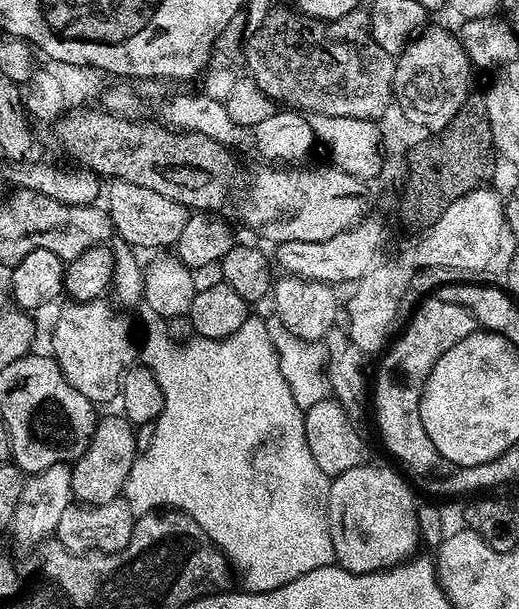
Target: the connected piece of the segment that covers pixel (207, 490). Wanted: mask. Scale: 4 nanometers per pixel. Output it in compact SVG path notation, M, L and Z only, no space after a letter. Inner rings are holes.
M144 304L144 305L143 305L143 306L142 306L142 309L141 309L141 311L142 311L142 312L143 312L143 341L142 341L142 337L141 337L141 344L140 344L140 345L139 345L139 346L138 346L138 349L137 349L137 357L138 357L138 360L139 360L139 361L140 361L140 362L142 362L142 364L144 364L144 365L146 365L146 367L147 367L147 369L148 369L148 370L149 370L149 371L153 371L153 375L154 375L154 376L155 376L155 378L156 378L156 379L157 379L157 383L161 383L161 391L162 391L162 392L163 392L163 394L164 394L164 395L165 395L165 407L164 407L164 408L163 408L163 410L162 410L162 411L161 411L161 415L160 415L160 416L159 416L159 417L158 417L158 419L156 419L156 420L155 420L155 422L154 422L154 424L155 424L155 427L156 427L156 434L155 434L155 435L153 435L153 441L152 441L152 446L151 446L151 447L148 447L148 448L146 448L146 450L145 450L145 452L144 452L144 453L141 453L141 454L138 454L138 456L136 456L136 458L135 458L135 462L134 462L134 463L133 463L133 471L129 471L129 479L125 479L125 487L124 487L124 488L123 488L123 491L122 491L122 494L121 494L121 497L122 497L122 500L123 500L123 501L124 501L124 502L125 502L125 504L126 504L126 506L127 506L127 508L128 508L128 509L130 509L130 510L131 510L131 512L132 512L132 514L135 514L135 515L142 515L142 514L145 514L145 513L153 513L153 512L156 512L156 511L162 511L162 510L165 510L165 509L178 509L178 510L179 510L179 512L180 512L180 513L184 513L184 514L185 514L185 515L189 515L189 516L190 516L190 517L191 517L191 518L192 518L192 519L193 519L193 520L194 520L194 521L195 521L195 522L197 522L197 524L198 524L198 525L199 525L199 526L200 526L200 527L201 527L201 531L205 531L205 535L209 535L209 539L210 539L210 540L211 540L211 541L212 541L212 543L214 543L214 544L215 544L215 546L217 546L217 547L218 547L218 548L219 548L219 549L220 549L220 551L222 551L222 553L223 553L223 554L225 554L225 555L226 555L226 557L227 557L227 560L228 560L228 562L229 562L229 564L230 564L230 566L231 566L231 568L232 568L232 570L234 570L234 572L235 572L235 573L236 573L236 574L237 574L237 577L238 577L238 580L239 580L239 577L240 577L240 579L241 579L241 580L243 580L243 585L242 585L242 588L243 588L243 589L244 589L244 590L246 590L246 592L248 592L248 593L268 593L268 592L269 592L269 591L273 591L273 590L274 590L274 589L276 589L276 588L277 588L277 587L285 587L285 586L286 586L286 585L288 585L288 584L289 584L289 583L293 583L293 579L301 579L301 575L309 575L309 571L317 571L317 567L325 567L325 566L326 566L326 565L334 565L334 564L336 564L336 560L335 560L335 552L334 552L334 551L333 551L333 539L332 539L332 538L331 538L331 532L330 532L330 531L329 531L329 523L328 523L328 522L327 522L327 507L326 507L326 503L327 503L327 492L328 492L328 491L330 491L330 489L331 489L331 482L332 482L332 478L330 478L330 477L328 477L328 475L327 475L327 473L326 473L326 472L325 472L325 471L321 471L321 467L317 467L317 459L313 459L313 455L312 455L312 454L311 454L311 452L310 452L310 451L309 451L309 443L308 443L308 442L307 442L307 440L306 440L306 439L305 439L305 423L304 423L304 422L303 422L303 415L304 415L304 410L302 410L302 409L299 409L299 408L298 408L298 407L297 407L297 401L296 401L296 400L295 400L295 399L293 399L293 391L289 391L289 383L285 383L285 375L281 375L281 367L280 367L280 366L279 366L279 356L278 356L278 355L277 355L277 351L276 351L276 350L275 350L275 348L274 348L274 347L273 347L273 339L269 339L269 331L268 331L268 330L267 330L267 321L266 321L266 320L264 320L264 318L262 318L262 319L261 319L261 318L259 318L259 317L255 317L255 315L251 315L251 316L248 316L248 319L247 319L247 321L246 321L246 322L245 322L245 323L243 323L243 324L242 324L242 325L241 325L241 327L239 327L239 328L238 328L238 329L237 329L237 331L235 331L235 332L234 332L234 333L233 333L233 335L229 335L229 336L228 336L228 337L226 337L226 338L225 338L225 339L205 339L205 338L204 338L204 337L196 337L196 336L193 336L193 337L191 337L191 338L190 338L190 339L187 339L187 340L184 340L184 341L183 341L183 342L182 342L182 343L177 343L177 341L176 341L176 338L174 338L174 337L171 337L171 335L170 335L170 331L169 331L169 327L168 327L168 326L167 326L167 323L168 323L168 318L166 318L166 317L162 317L162 316L161 316L161 315L157 315L157 311L153 311L153 307L149 307L149 306L148 306L148 305L146 305L146 304Z

